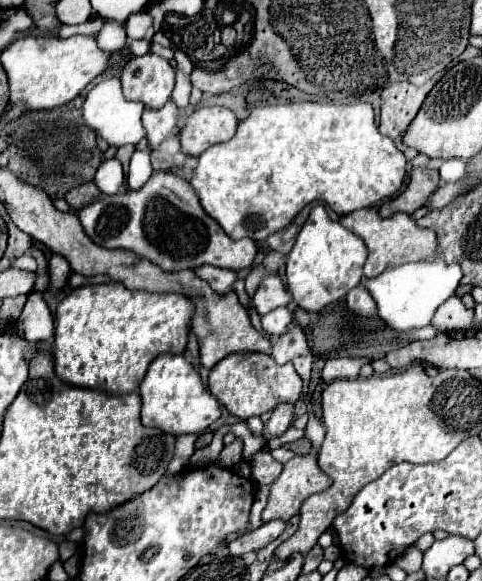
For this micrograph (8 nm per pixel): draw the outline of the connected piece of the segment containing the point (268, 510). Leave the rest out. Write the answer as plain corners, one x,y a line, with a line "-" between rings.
296,455
284,463
282,473
270,485
268,505
262,511
262,523
282,519
288,521
300,511
304,499
330,487
330,477
326,477
316,459
310,455

